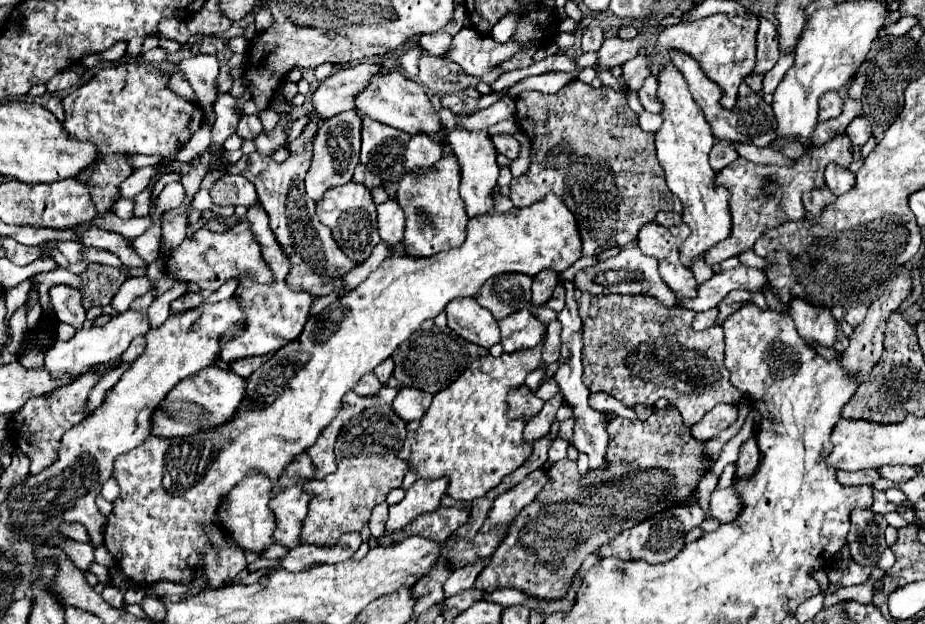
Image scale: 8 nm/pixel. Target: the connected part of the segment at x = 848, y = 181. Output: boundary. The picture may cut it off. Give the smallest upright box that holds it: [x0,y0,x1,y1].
[825,166,855,196]

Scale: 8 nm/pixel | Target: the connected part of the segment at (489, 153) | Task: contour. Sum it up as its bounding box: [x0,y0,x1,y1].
[447,130,499,216]

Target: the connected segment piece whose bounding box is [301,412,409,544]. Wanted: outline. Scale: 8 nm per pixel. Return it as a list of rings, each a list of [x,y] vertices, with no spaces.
[[[391,412],[391,424],[379,424],[377,418],[375,438],[371,438],[369,442],[363,438],[361,442],[361,450],[367,452],[353,454],[351,448],[351,456],[341,458],[333,474],[327,474],[323,480],[311,480],[303,486],[303,490],[313,494],[313,498],[309,500],[309,514],[303,522],[301,544],[335,544],[343,532],[351,530],[359,532],[363,528],[363,524],[371,516],[373,506],[381,504],[393,488],[399,488],[405,472],[409,470],[409,462],[397,456],[403,440],[405,440],[403,420],[393,416],[393,412]]]

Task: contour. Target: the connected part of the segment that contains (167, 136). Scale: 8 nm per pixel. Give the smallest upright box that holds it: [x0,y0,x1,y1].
[63,40,203,158]

